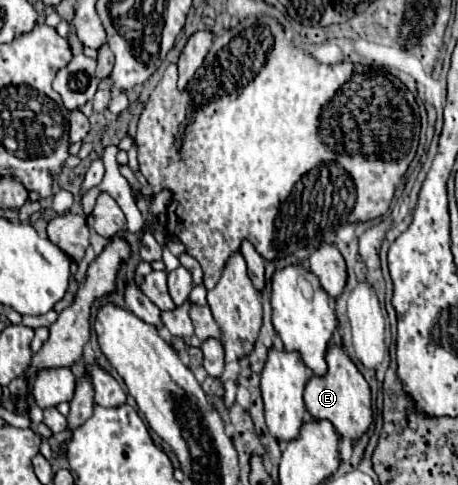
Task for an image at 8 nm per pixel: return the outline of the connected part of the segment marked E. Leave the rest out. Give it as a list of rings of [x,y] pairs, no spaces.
[[[330,343],[328,351],[326,351],[326,363],[328,363],[326,375],[324,377],[312,375],[306,383],[306,389],[304,389],[306,409],[310,411],[310,415],[314,419],[328,419],[336,427],[338,435],[350,437],[356,441],[372,423],[370,385],[366,383],[364,375],[354,365],[354,361],[348,357],[348,353],[344,351],[342,345]]]

